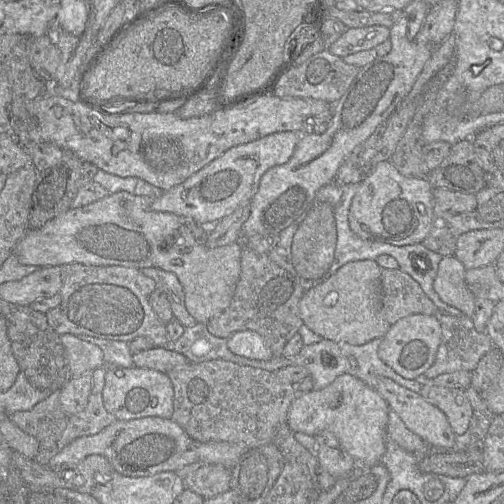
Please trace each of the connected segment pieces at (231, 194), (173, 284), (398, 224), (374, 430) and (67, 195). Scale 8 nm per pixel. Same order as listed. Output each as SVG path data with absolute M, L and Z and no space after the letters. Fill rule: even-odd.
M295 131L277 132L277 133L267 135L265 137L262 137L258 140L255 140L255 141L252 141L252 142L249 142L246 144L241 144L241 145L231 147L226 152L224 152L221 156L214 159L208 165L206 165L205 167L200 169L198 172L196 172L192 176L190 176L183 183L181 183L181 184L179 184L179 185L177 185L167 191L164 191L164 193L160 197L153 200L153 202L151 204L151 209L154 211L159 211L159 212L170 212L170 213L173 213L173 214L175 214L175 215L177 215L187 221L190 221L191 223L196 223L196 224L199 224L200 226L211 227L213 224L215 224L216 222L221 220L223 217L228 216L229 214L234 212L238 207L240 207L240 205L243 205L245 203L250 202L250 200L253 198L253 196L257 192L257 189L258 189L258 186L260 183L260 179L264 175L264 173L266 173L266 171L268 171L270 168L272 168L274 166L282 165L282 164L286 163L291 158L291 156L294 153L295 147L296 147L297 143L299 142L302 134L311 134L311 133L303 133L303 132L295 132Z
M155 267L143 268L140 270L144 275L155 281L157 288L165 292L175 319L184 327L192 327L197 323L185 307L184 289L174 273Z
M390 160L381 161L359 183L348 213L350 229L362 239L395 246L421 243L432 225L432 189L427 177L406 177L399 173Z
M342 374L321 390L298 393L289 408L286 424L294 433L315 436L329 431L363 468L380 462L386 451L389 406L373 388L349 374Z
M63 150L61 160L52 168L39 173L38 180L32 194L32 205L28 219L28 229L37 229L48 221L66 212L76 194L88 182L93 181L98 172L94 164L84 161L70 150Z

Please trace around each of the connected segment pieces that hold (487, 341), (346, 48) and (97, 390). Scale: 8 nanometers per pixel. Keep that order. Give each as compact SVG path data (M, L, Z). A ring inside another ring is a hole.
M438 313L438 321L441 327L441 342L432 365L415 380L433 379L444 373L459 370L472 372L482 356L490 351L494 345L489 335L480 333L474 328L472 319L468 316L456 317L447 313Z
M385 26L349 28L328 49L341 58L375 48L389 39L390 30Z
M102 366L92 372L93 384L87 406L83 411L68 416L67 427L58 441L59 450L80 437L98 434L117 421L103 404L106 370L107 366Z

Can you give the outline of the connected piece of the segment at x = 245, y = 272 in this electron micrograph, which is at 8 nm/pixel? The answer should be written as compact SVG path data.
M243 245L240 260L240 277L230 305L205 323L214 336L228 339L235 332L252 330L260 334L274 357L282 356L283 349L303 323L299 312L299 301L305 290L299 281L288 271L271 261L266 253L257 253Z

